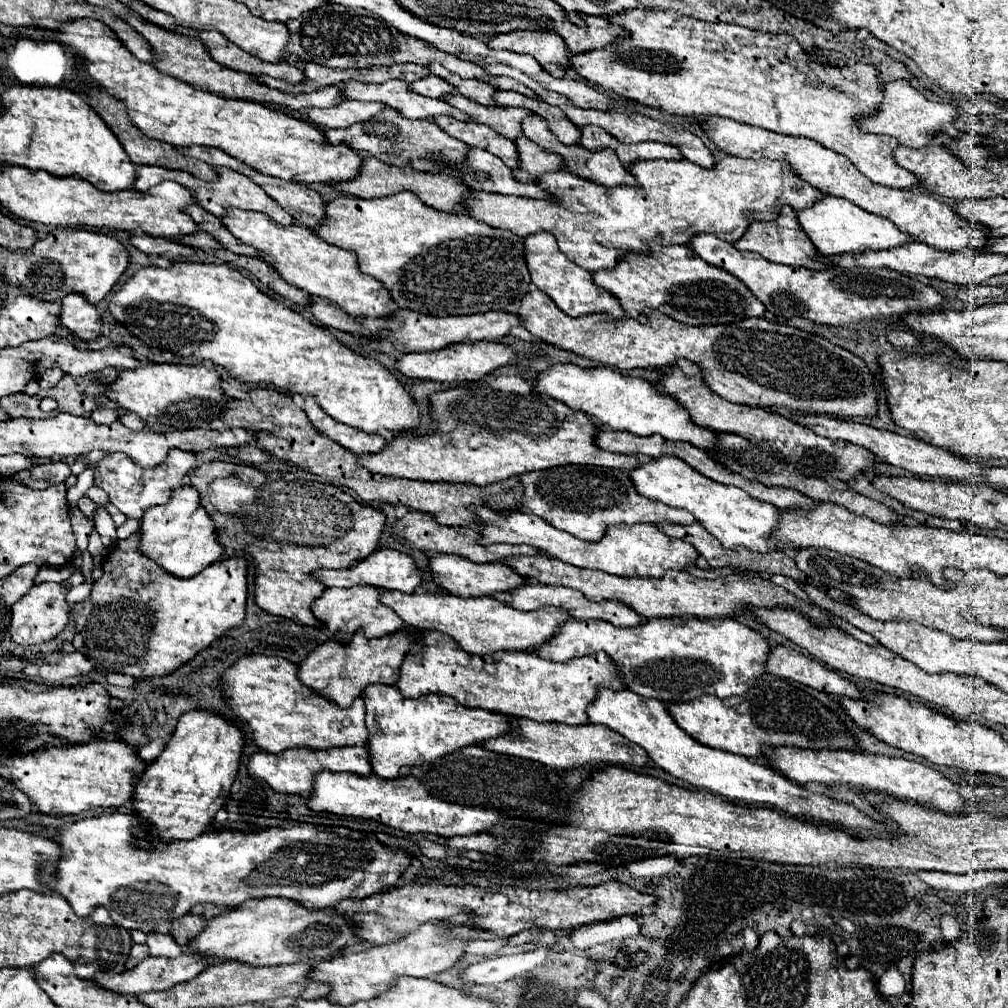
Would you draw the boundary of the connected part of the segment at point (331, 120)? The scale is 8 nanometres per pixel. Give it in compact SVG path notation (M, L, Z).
M343 101L331 109L307 109L307 117L321 127L349 127L359 121L373 119L387 105L383 103L363 103L363 101Z

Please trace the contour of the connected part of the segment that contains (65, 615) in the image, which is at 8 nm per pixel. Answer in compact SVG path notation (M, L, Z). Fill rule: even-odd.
M37 583L29 589L27 595L23 595L13 605L13 621L11 621L11 639L19 645L37 645L45 643L53 637L57 637L69 619L69 607L67 607L67 587L63 583Z

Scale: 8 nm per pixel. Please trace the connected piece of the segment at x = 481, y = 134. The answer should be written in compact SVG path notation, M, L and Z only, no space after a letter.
M435 117L433 119L439 127L443 127L451 137L467 143L469 147L479 147L491 151L499 159L503 159L511 169L519 167L519 153L515 151L515 143L511 139L501 137L487 125L481 123L463 123L451 117Z

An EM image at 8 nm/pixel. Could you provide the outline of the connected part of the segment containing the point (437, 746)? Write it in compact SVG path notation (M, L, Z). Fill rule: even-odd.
M371 685L365 687L361 697L367 707L365 723L369 729L371 765L375 775L383 779L399 777L401 767L427 765L467 745L481 745L487 739L511 731L511 717L487 709L463 707L447 695L431 693L419 699L407 699L393 685Z

